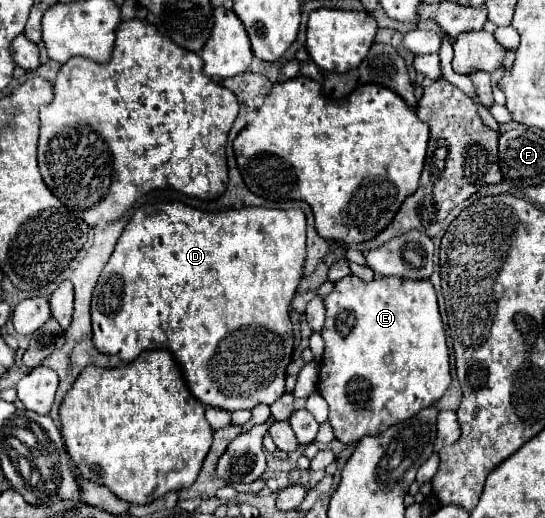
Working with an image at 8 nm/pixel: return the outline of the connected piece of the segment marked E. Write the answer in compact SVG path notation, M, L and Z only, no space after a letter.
M350 274L342 280L336 282L334 290L326 296L326 324L322 328L322 338L326 342L324 348L324 358L320 364L320 378L318 378L318 392L322 394L322 398L328 402L330 406L330 424L334 428L334 434L340 442L348 444L348 442L358 442L364 436L378 436L382 434L386 428L412 418L414 414L418 414L422 408L434 406L444 392L448 390L452 376L450 376L450 364L448 364L448 346L446 346L446 334L444 334L444 324L438 312L438 300L436 300L436 290L428 280L400 280L394 276L384 276L384 278L376 278L372 282L362 282L358 276Z

